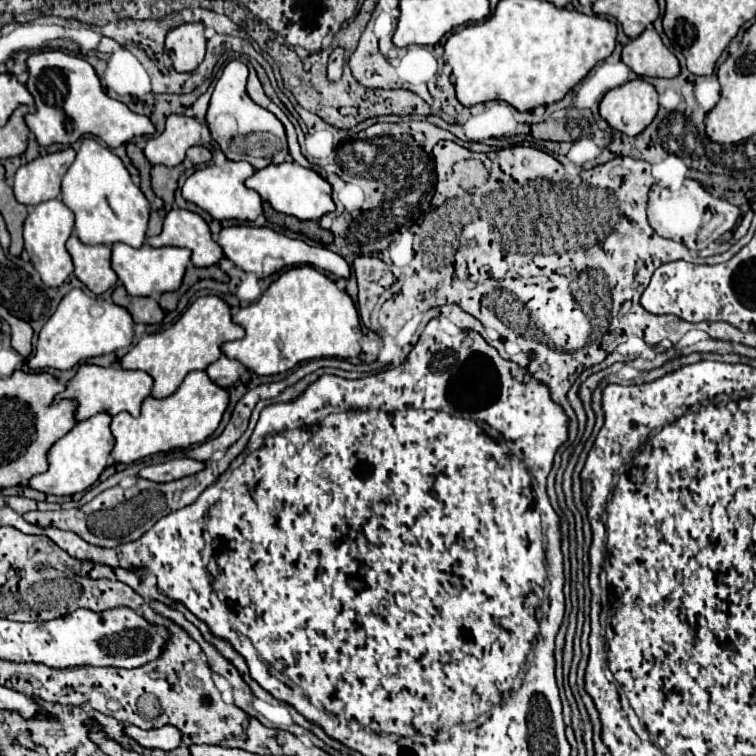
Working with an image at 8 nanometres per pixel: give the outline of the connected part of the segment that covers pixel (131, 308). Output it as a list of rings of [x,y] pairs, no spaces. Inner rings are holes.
[[[122,286],[114,288],[112,300],[114,300],[114,304],[126,308],[130,312],[130,316],[134,318],[134,322],[156,324],[164,318],[164,310],[158,306],[158,302],[154,298],[134,298]]]

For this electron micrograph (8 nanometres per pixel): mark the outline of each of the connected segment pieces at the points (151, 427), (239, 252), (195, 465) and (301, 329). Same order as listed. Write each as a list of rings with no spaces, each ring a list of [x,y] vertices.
[[[194,370],[184,378],[182,386],[172,396],[162,398],[162,400],[148,396],[142,402],[142,412],[138,418],[130,416],[128,412],[120,412],[112,418],[110,430],[116,438],[116,444],[110,456],[118,464],[132,464],[156,452],[188,448],[192,444],[204,442],[218,428],[222,414],[228,406],[228,400],[230,400],[228,390],[212,384],[204,370]]]
[[[228,226],[228,228],[222,228],[222,232],[218,236],[218,244],[224,250],[226,258],[230,258],[244,272],[256,274],[260,280],[272,276],[274,272],[280,272],[290,266],[300,266],[300,264],[310,264],[310,266],[322,268],[322,270],[332,272],[334,276],[340,276],[340,278],[350,278],[350,274],[352,274],[350,264],[342,256],[326,250],[324,246],[310,246],[302,240],[292,240],[284,234],[274,232],[272,228]]]
[[[174,458],[174,460],[162,462],[162,464],[154,464],[154,466],[144,468],[140,472],[140,476],[154,480],[154,482],[172,482],[172,480],[178,480],[178,478],[184,478],[184,476],[192,476],[192,474],[200,472],[204,466],[206,464],[200,462],[200,460]]]
[[[310,266],[282,274],[256,304],[240,308],[232,322],[246,330],[242,340],[220,346],[226,358],[238,360],[258,376],[276,376],[314,358],[352,358],[360,354],[360,318],[352,298],[322,272]]]

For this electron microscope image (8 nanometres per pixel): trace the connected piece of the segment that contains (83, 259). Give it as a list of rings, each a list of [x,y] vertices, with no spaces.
[[[72,234],[66,242],[66,250],[74,260],[74,276],[94,294],[102,294],[108,288],[114,288],[118,282],[116,272],[110,266],[110,248],[108,246],[86,246]]]

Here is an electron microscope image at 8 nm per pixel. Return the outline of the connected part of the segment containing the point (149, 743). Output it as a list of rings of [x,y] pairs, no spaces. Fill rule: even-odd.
[[[126,726],[126,734],[138,740],[146,748],[162,748],[162,750],[174,750],[182,742],[182,732],[176,726],[162,726],[162,728],[150,728],[142,730],[138,726]]]

